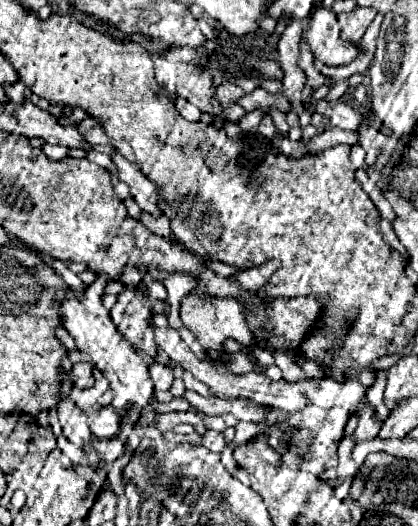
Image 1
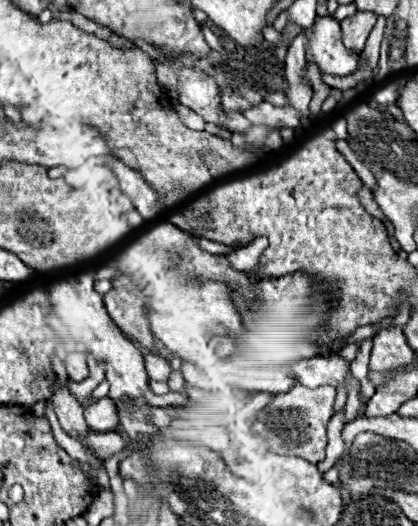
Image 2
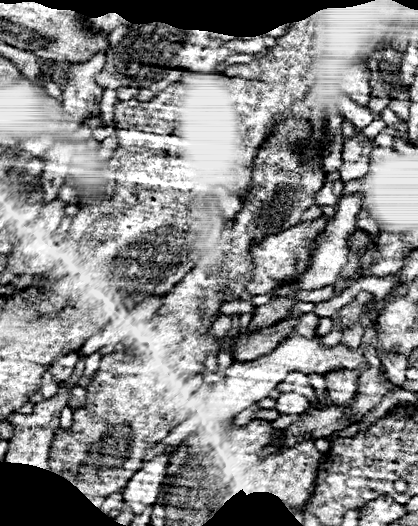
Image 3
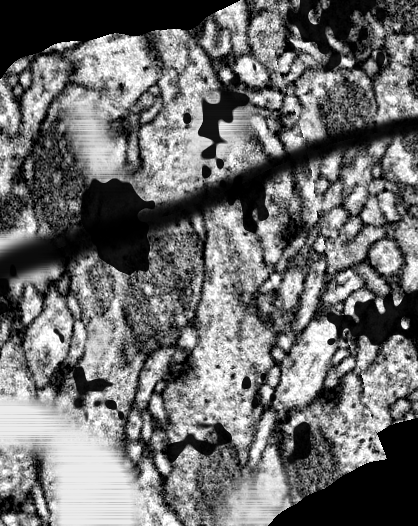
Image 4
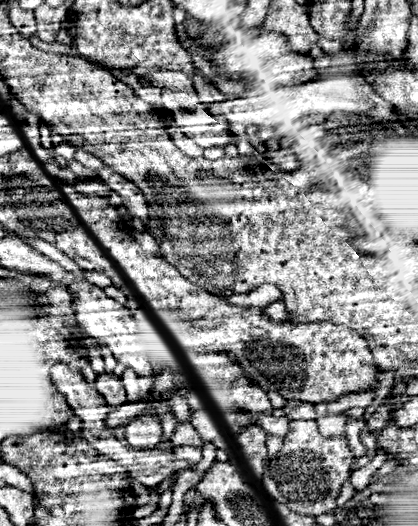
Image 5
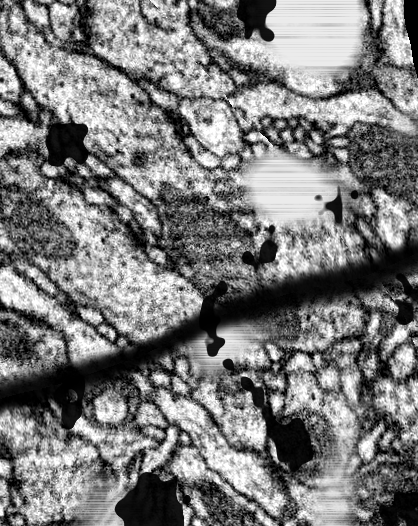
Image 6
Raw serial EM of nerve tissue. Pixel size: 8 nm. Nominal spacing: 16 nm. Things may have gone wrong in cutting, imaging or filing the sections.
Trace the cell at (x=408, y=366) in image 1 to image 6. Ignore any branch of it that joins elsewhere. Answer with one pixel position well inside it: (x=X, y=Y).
(x=402, y=362)

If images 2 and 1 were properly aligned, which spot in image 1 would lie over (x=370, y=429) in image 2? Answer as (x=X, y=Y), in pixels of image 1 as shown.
(x=382, y=450)

